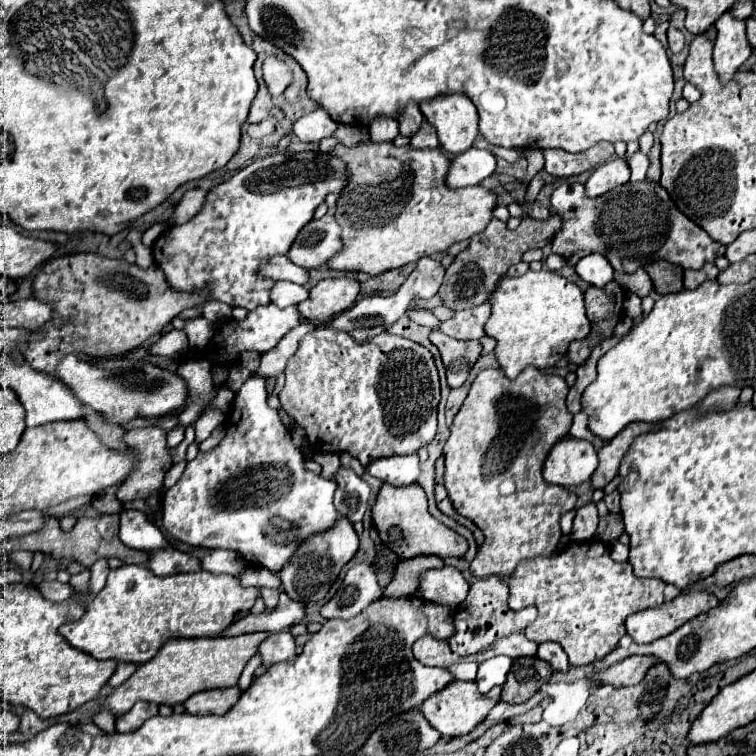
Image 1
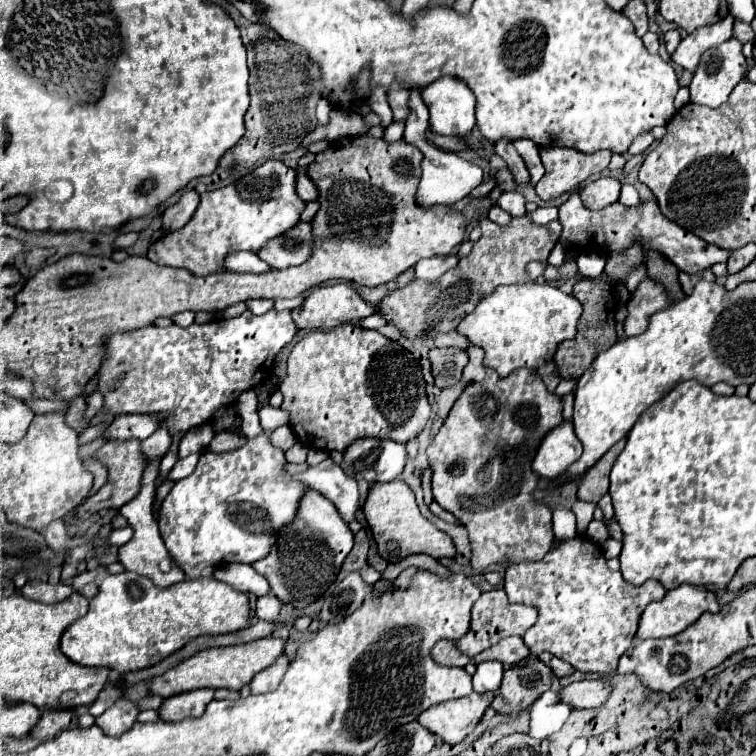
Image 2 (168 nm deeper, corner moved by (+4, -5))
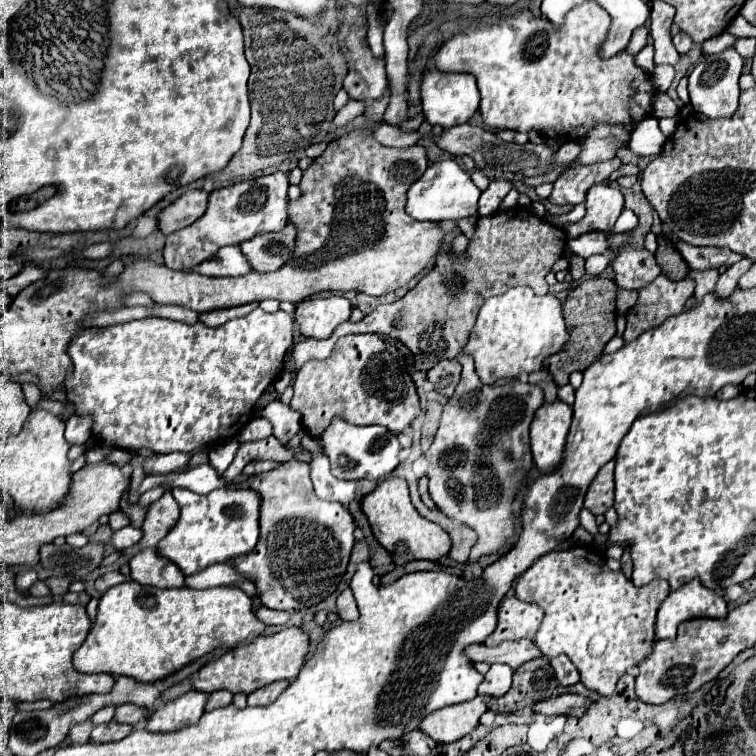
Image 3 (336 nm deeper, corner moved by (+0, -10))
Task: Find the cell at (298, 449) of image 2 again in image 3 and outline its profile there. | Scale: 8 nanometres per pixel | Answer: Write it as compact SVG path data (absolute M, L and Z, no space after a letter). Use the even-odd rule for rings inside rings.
M287 460L269 472L251 476L235 484L261 494L259 542L251 554L231 558L231 566L249 578L263 606L273 610L303 610L331 596L345 574L353 548L353 516L339 502L327 502L315 496L305 462Z

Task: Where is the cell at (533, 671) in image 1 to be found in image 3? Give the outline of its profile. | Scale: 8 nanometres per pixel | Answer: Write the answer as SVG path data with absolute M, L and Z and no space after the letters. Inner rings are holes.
M543 656L535 658L515 670L511 690L501 698L493 698L491 710L507 714L513 710L533 706L535 702L551 698L557 686L559 682L551 670L549 660Z

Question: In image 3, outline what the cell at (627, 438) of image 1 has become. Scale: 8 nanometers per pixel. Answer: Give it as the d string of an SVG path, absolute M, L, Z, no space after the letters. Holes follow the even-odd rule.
M615 460L605 464L603 470L599 470L597 478L591 482L587 490L585 508L595 516L605 514L613 506L613 468L615 468Z

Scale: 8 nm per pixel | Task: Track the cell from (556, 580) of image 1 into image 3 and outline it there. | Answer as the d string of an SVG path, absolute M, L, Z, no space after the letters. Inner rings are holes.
M577 546L571 550L549 552L517 580L515 594L519 600L533 602L545 610L545 622L535 636L535 644L543 656L569 656L581 674L583 686L607 698L615 694L615 686L625 670L629 666L637 666L643 658L647 658L647 654L651 654L655 644L655 616L671 590L665 580L655 580L637 588L629 578L625 578L623 572L609 570L605 560L605 552L597 546Z

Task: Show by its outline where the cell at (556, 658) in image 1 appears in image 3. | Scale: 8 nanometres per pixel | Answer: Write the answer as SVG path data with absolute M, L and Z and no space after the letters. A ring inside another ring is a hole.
M557 656L551 660L551 666L555 670L555 678L563 684L563 686L571 686L579 682L579 672L575 670L575 664L567 658L567 656Z

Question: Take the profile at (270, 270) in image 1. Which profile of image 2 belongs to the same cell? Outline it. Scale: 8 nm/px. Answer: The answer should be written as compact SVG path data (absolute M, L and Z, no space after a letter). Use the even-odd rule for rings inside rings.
M251 251L229 253L225 259L225 267L233 273L255 273L255 275L271 271L271 267Z

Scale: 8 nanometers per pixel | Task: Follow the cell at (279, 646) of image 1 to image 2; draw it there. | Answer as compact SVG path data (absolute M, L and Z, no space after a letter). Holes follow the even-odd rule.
M279 655L267 669L259 671L259 675L253 677L253 681L251 681L251 691L253 691L253 693L273 691L273 689L279 685L281 677L285 675L287 665L289 665L287 655Z

